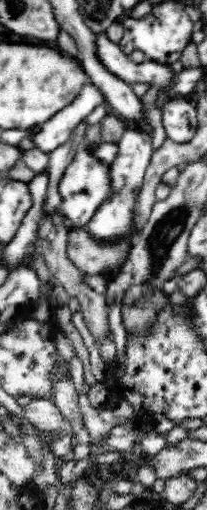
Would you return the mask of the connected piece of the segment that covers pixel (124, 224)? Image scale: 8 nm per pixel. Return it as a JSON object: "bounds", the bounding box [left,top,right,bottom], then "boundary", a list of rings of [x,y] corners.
{"bounds":[83,124,154,252],"boundary":[[[128,124],[117,147],[118,152],[116,158],[114,162],[108,165],[108,177],[110,177],[110,187],[112,187],[112,190],[108,192],[108,198],[104,202],[100,202],[100,206],[96,208],[96,212],[92,214],[92,218],[84,224],[83,228],[98,243],[124,245],[126,252],[129,252],[133,238],[138,234],[137,230],[141,230],[142,228],[142,226],[137,224],[137,220],[135,220],[135,206],[142,188],[142,183],[144,182],[146,169],[154,152],[151,130],[148,128],[144,129],[140,125]]]}

